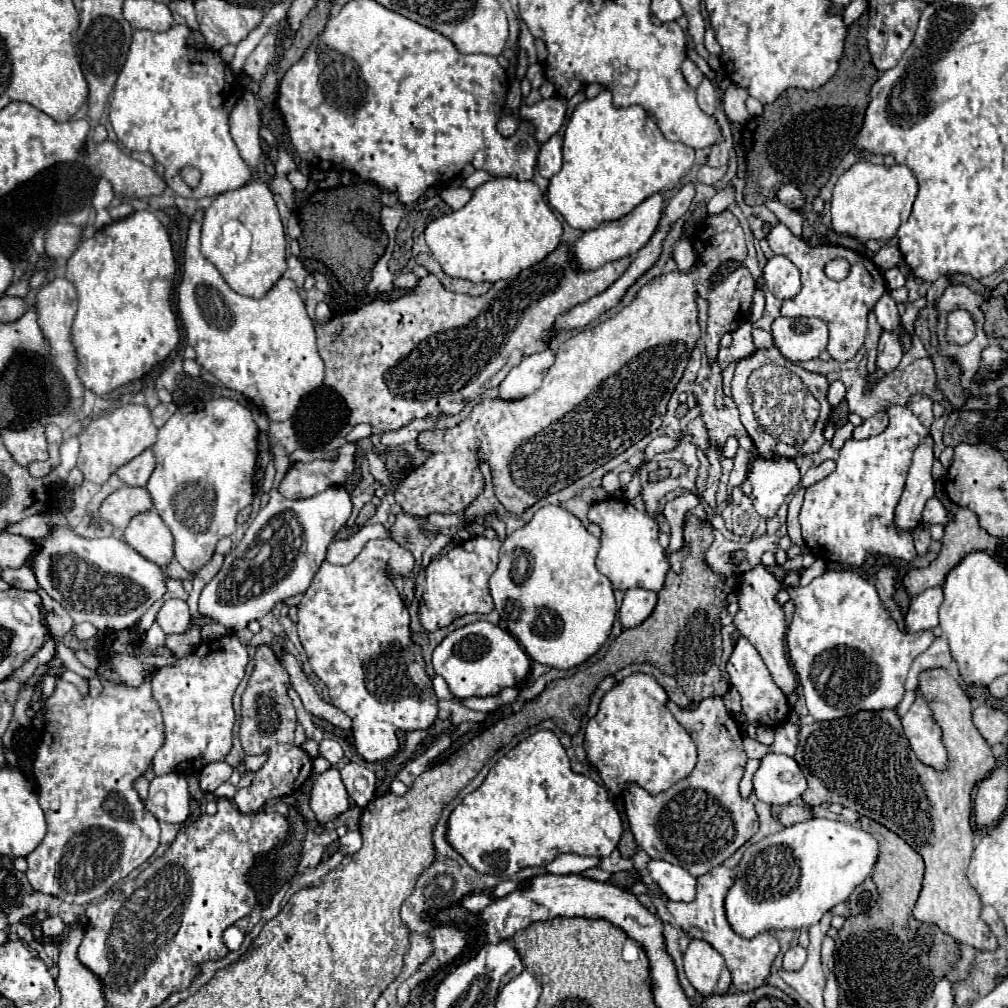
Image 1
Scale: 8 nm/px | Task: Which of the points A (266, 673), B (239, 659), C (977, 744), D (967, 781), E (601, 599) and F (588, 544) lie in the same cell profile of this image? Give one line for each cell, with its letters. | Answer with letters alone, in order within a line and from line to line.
A
B
C D
E F

